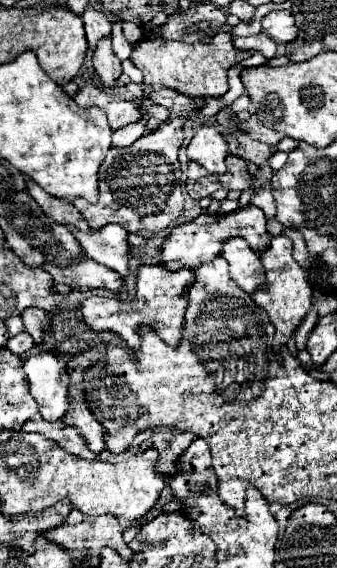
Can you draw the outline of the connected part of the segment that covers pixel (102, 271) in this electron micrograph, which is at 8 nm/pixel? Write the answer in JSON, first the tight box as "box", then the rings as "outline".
{"box":[43,255,123,291],"outline":[[[87,255],[79,259],[79,263],[71,263],[71,267],[55,267],[55,265],[43,265],[43,269],[53,277],[57,283],[65,283],[71,289],[95,289],[105,287],[111,291],[119,291],[123,285],[123,279],[119,273],[111,271],[109,267],[95,263]]]}

